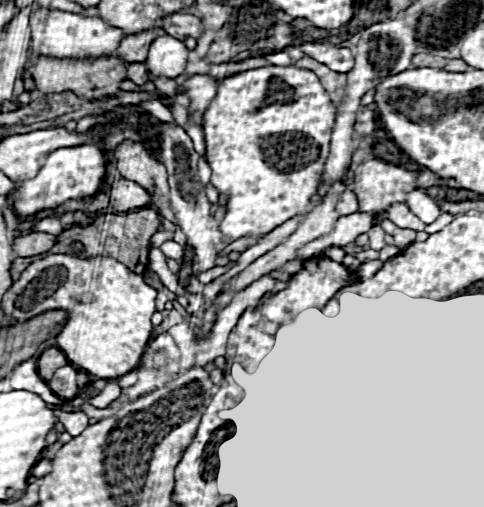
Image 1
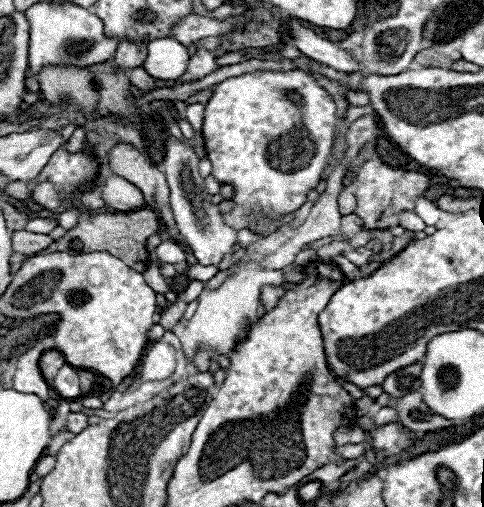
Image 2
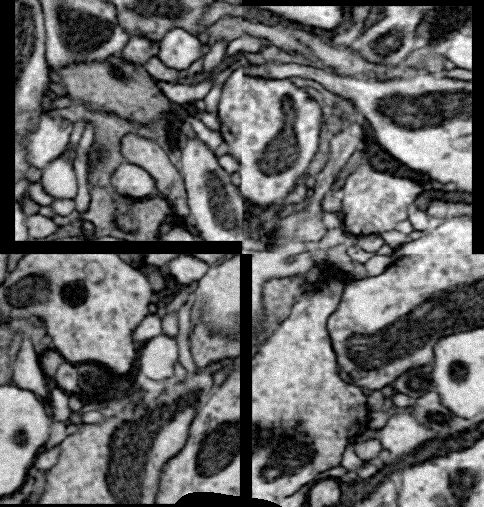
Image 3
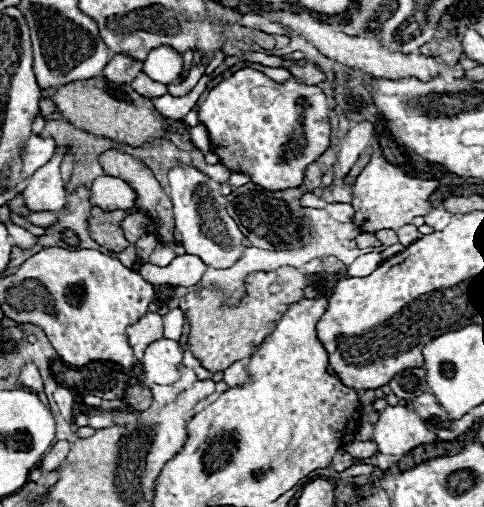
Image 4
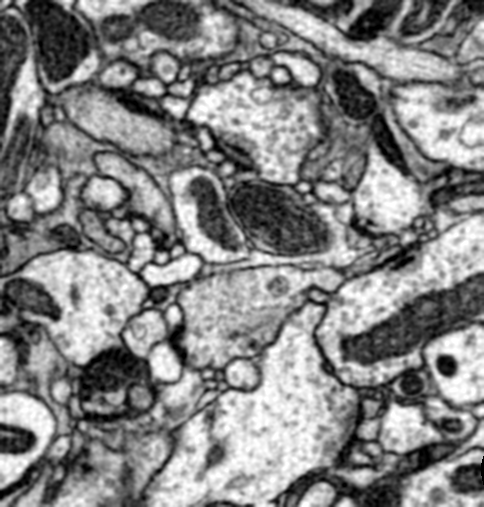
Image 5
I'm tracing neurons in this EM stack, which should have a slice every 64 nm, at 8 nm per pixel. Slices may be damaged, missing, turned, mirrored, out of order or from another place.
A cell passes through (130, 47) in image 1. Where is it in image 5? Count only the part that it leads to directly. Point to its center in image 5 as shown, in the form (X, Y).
(119, 75)

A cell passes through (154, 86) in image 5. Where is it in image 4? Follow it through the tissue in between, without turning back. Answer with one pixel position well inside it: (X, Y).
(146, 87)

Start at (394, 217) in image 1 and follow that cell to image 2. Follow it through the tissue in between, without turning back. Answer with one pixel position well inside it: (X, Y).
(413, 222)

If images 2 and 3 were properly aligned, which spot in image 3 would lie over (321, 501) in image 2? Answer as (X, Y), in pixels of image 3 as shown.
(331, 501)

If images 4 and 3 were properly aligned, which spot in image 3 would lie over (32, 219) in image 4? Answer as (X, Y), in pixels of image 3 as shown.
(47, 206)

